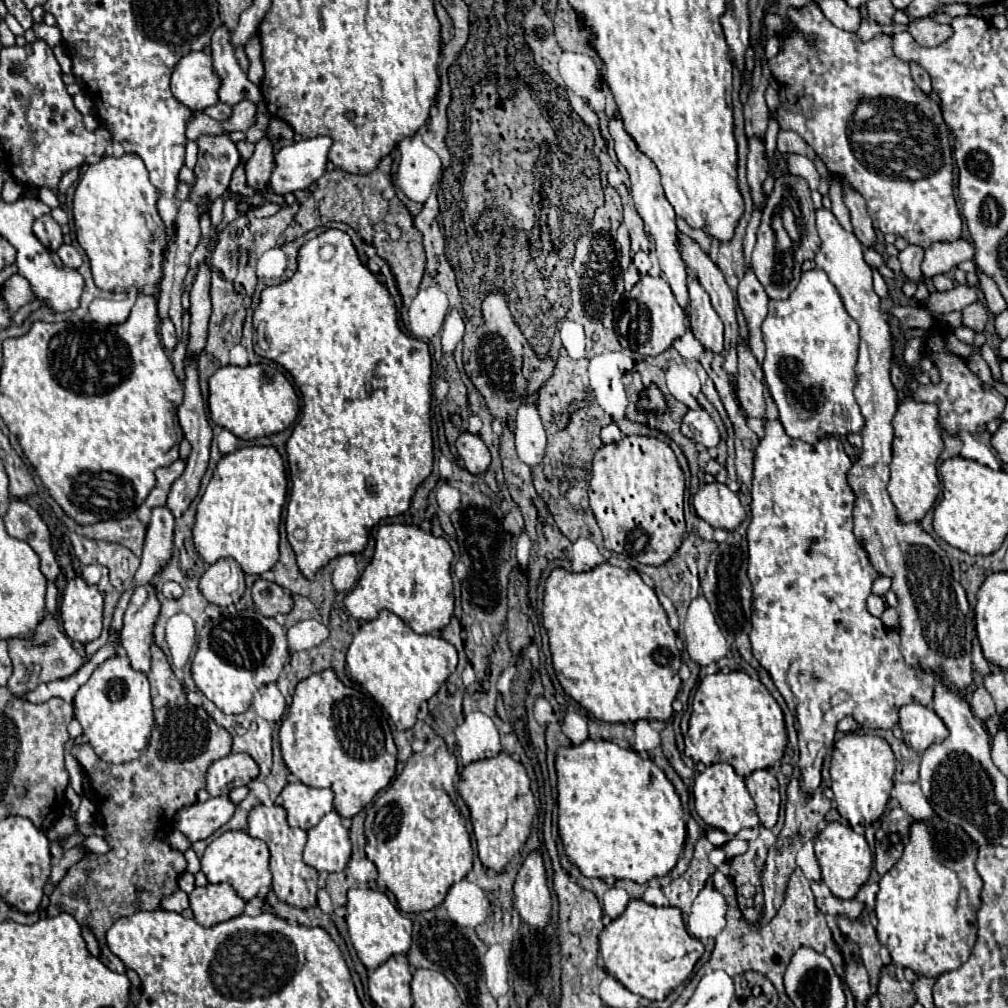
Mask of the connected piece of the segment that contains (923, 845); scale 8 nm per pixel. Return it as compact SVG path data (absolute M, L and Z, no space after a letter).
M933 815L925 821L913 821L909 829L909 843L903 849L901 859L881 877L875 915L877 937L891 953L893 963L913 969L923 977L939 977L947 971L963 965L977 939L977 911L981 907L983 881L975 871L977 843L955 823Z

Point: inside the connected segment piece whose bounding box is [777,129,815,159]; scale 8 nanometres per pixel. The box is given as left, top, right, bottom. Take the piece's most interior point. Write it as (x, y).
(789, 142)

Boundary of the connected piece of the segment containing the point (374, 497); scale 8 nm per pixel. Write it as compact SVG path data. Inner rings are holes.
M327 229L325 233L307 241L297 253L297 271L293 273L293 277L279 283L279 285L263 289L263 293L259 297L259 305L253 313L253 325L259 325L259 321L267 323L265 337L267 337L269 349L263 351L259 345L255 345L255 353L279 363L281 367L285 367L291 373L291 377L293 377L293 381L299 387L301 397L303 397L303 417L299 419L299 423L293 429L293 435L287 441L289 475L291 475L293 487L291 487L291 497L289 497L289 503L287 503L285 527L287 527L289 543L291 543L291 547L293 547L293 551L299 559L299 569L303 571L303 575L307 575L307 579L311 579L311 575L315 575L315 571L319 571L319 567L327 565L335 557L345 555L345 553L361 553L367 545L371 529L381 519L405 513L411 505L411 497L413 497L415 489L431 475L431 469L433 469L433 437L431 419L429 418L431 397L433 397L431 395L431 355L429 355L429 347L427 347L425 341L409 337L399 329L395 301L389 295L387 287L381 285L377 281L377 277L369 271L369 267L361 261L355 245L351 243L351 237L345 231L339 231L339 229ZM325 243L331 243L337 249L335 257L329 259L329 261L323 261L321 255L319 255L319 249Z

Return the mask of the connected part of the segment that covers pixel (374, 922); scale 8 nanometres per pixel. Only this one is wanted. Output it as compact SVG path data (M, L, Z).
M351 889L345 909L347 909L345 921L349 927L351 943L357 951L359 961L369 971L383 965L389 957L409 951L413 923L411 923L411 919L407 919L399 913L399 909L389 901L389 897L385 893L371 891L371 889Z

